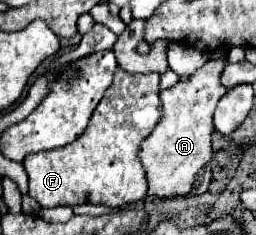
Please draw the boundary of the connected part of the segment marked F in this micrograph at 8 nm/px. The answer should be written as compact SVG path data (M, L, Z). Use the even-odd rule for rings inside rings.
M116 70L114 82L96 106L86 132L70 146L50 152L30 154L24 168L30 178L30 192L42 208L102 204L120 208L134 204L146 196L146 172L138 160L138 146L150 136L162 118L160 76L158 74L126 74Z

